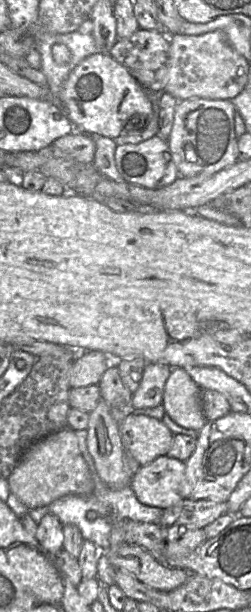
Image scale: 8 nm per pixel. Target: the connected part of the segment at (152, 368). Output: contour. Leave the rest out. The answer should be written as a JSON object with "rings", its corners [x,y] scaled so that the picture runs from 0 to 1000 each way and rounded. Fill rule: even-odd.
{"rings":[[[586,593],[550,636],[526,645],[522,665],[606,667],[649,658],[653,636],[685,601],[653,593]]]}

